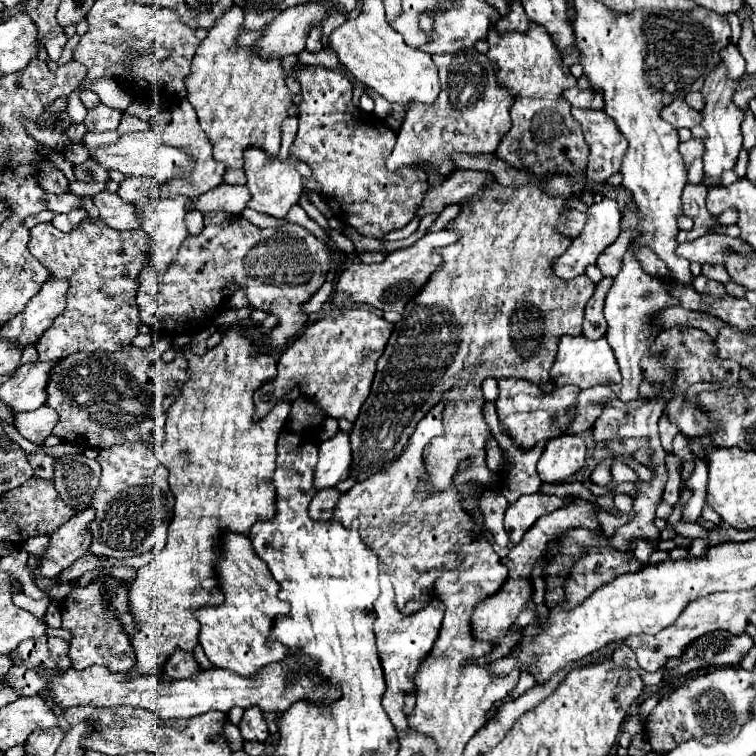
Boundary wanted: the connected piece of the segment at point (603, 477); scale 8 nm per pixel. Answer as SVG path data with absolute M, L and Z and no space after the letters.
M607 458L599 464L591 474L591 480L599 486L607 486L611 483L615 485L615 472L611 471L613 459Z

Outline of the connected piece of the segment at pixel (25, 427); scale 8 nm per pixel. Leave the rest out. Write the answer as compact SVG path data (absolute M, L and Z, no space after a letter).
M40 406L34 412L22 412L14 416L16 430L32 444L44 444L56 422L58 422L58 414L48 406Z

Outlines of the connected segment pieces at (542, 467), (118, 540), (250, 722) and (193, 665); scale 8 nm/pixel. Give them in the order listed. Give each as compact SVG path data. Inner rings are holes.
M558 436L548 440L538 462L538 476L542 482L564 482L574 476L586 458L586 444L580 436Z
M144 444L112 446L100 450L98 462L102 466L102 478L90 502L90 508L96 510L96 518L90 524L90 554L130 558L164 546L174 510L174 496L170 494L166 468L154 456L154 448L146 448Z
M252 706L244 710L244 716L240 720L240 732L244 740L254 740L254 742L266 742L268 738L268 726L262 716L262 710Z
M178 650L176 654L172 654L168 658L164 672L168 678L192 678L194 674L198 674L198 670L200 670L200 666L194 660L194 656Z

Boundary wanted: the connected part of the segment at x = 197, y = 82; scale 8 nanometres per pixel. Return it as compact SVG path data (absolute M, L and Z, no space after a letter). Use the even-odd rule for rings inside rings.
M232 6L224 12L222 18L216 20L216 24L208 30L208 36L200 42L196 48L196 54L192 58L192 70L186 76L186 98L194 106L198 122L202 130L206 132L206 138L212 142L214 158L226 168L242 168L242 154L246 148L262 148L272 158L278 156L280 150L280 126L282 120L288 116L286 110L292 106L292 94L286 88L284 78L288 76L280 64L280 60L262 60L258 54L254 54L252 48L240 48L236 46L236 38L242 32L244 14L240 6Z

